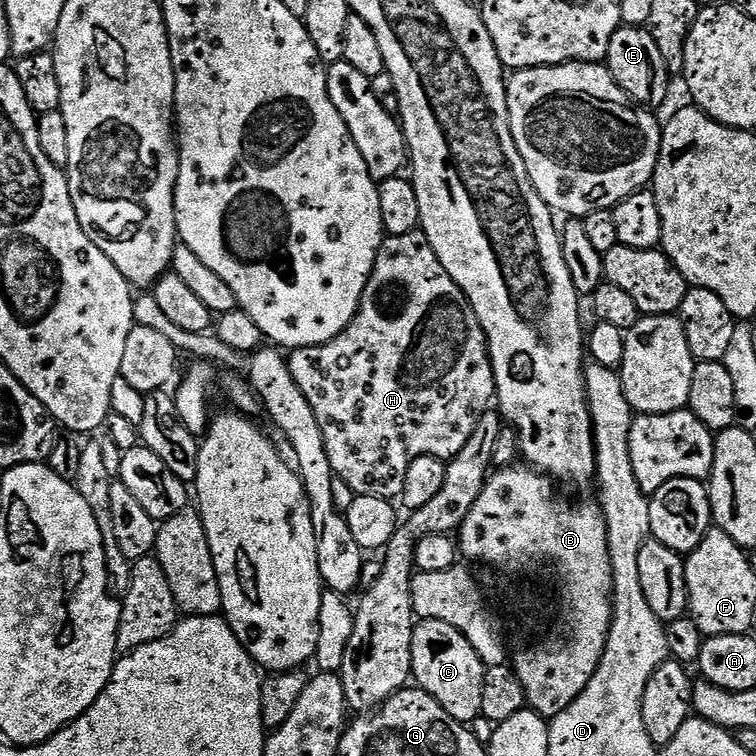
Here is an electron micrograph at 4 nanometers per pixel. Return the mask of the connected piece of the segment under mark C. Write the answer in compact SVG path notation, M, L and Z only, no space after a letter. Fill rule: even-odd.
M420 620L413 630L411 679L430 694L460 724L475 725L481 719L484 659L454 626L437 620Z

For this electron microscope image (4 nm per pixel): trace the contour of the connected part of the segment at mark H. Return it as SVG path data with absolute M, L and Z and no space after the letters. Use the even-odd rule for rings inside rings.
M420 230L388 236L385 239L380 253L376 255L376 265L368 280L364 297L360 300L360 309L352 323L346 326L346 330L342 330L342 334L325 344L295 349L287 357L287 362L288 369L294 374L294 380L298 382L298 388L302 390L302 394L306 394L306 402L310 402L310 410L314 410L314 418L318 418L318 426L322 426L322 438L326 442L326 454L330 458L333 477L346 482L346 486L350 486L350 490L354 490L357 496L390 501L403 497L406 470L410 470L410 462L423 456L433 456L445 462L454 459L474 434L481 416L493 407L496 400L492 357L488 353L488 338L480 325L478 314L464 291L454 282L454 278L450 278L438 254L434 254L434 246L430 246L430 242Z

